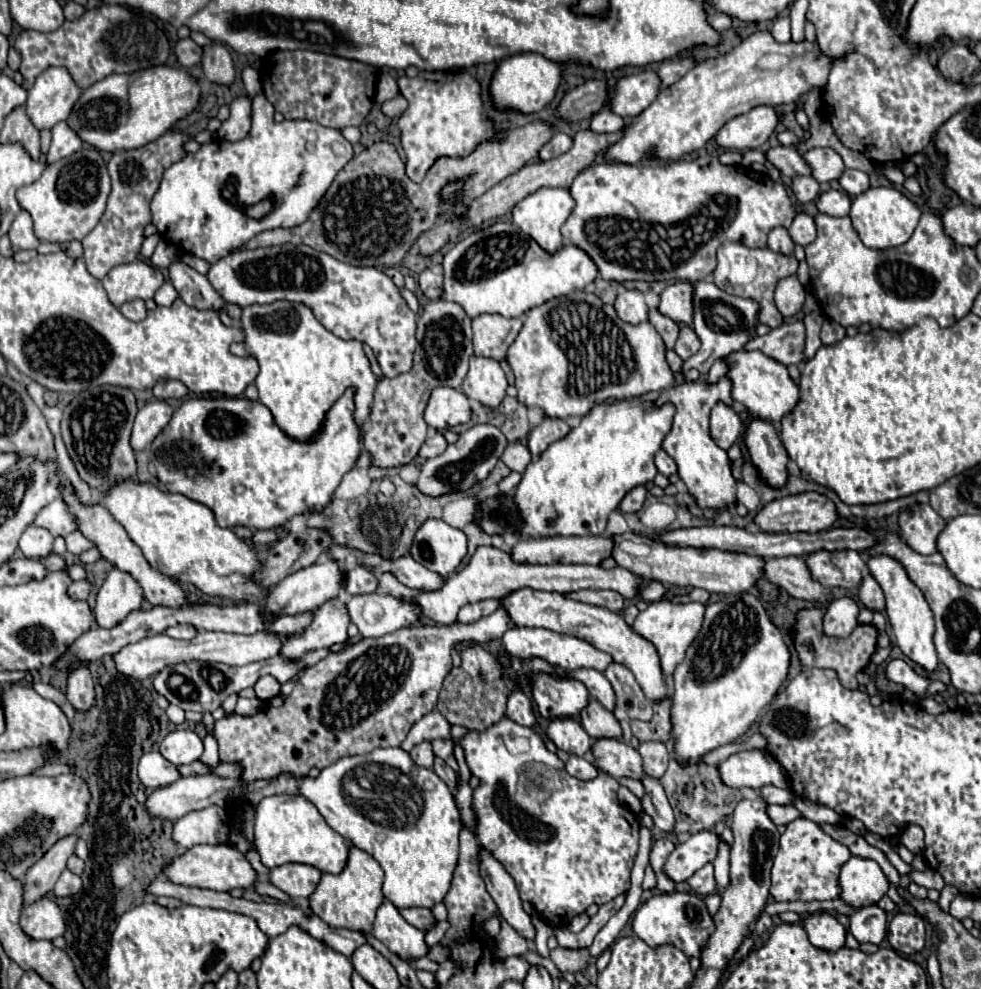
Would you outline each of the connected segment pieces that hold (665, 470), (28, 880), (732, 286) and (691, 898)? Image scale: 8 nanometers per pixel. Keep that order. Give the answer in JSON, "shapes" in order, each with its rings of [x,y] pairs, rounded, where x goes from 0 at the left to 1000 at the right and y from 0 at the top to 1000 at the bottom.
{"shapes":[[[[674,454],[670,460],[668,460],[668,470],[670,470],[670,474],[672,474],[672,478],[676,478],[676,480],[686,480],[686,478],[690,478],[690,470],[688,470],[688,466]]],[[[72,842],[64,848],[60,848],[25,885],[23,889],[23,907],[25,915],[32,911],[38,911],[40,907],[46,907],[50,901],[54,901],[54,895],[60,887],[60,883],[66,879],[68,869],[76,860],[78,844]]],[[[741,244],[731,252],[731,270],[727,274],[727,286],[745,298],[772,304],[774,306],[774,327],[790,333],[790,331],[798,329],[798,321],[792,314],[790,302],[788,302],[790,290],[796,282],[812,278],[812,268],[814,268],[814,264],[808,258],[800,260],[782,250],[780,252],[764,252],[757,246]]],[[[670,903],[662,907],[657,913],[651,915],[651,919],[645,923],[645,943],[655,949],[662,958],[672,956],[686,956],[694,960],[700,968],[715,968],[715,960],[721,956],[723,947],[729,941],[729,931],[721,921],[721,915],[717,909],[708,903]]]]}

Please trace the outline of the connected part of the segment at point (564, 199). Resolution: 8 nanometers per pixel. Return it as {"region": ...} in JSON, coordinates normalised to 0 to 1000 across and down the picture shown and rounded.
{"region":[[[554,189],[547,195],[535,199],[533,203],[529,203],[523,209],[523,225],[537,236],[541,242],[545,242],[549,246],[549,250],[554,250],[558,256],[568,256],[574,250],[574,240],[572,240],[572,228],[578,223],[578,219],[582,217],[586,209],[586,203],[582,199],[582,195],[578,191],[562,191],[562,189]]]}

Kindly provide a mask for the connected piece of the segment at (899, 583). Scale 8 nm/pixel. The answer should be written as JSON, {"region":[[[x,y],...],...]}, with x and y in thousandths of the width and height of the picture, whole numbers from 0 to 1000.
{"region":[[[898,559],[898,561],[890,561],[884,565],[884,575],[886,579],[890,581],[890,585],[898,592],[900,600],[902,600],[902,606],[904,606],[904,626],[910,634],[910,640],[912,640],[912,650],[916,652],[916,656],[933,670],[937,670],[939,674],[943,674],[945,678],[951,678],[957,670],[955,666],[955,660],[953,660],[953,654],[951,654],[951,638],[953,638],[953,630],[951,630],[951,624],[949,624],[949,616],[939,600],[939,596],[927,585],[923,573]]]}

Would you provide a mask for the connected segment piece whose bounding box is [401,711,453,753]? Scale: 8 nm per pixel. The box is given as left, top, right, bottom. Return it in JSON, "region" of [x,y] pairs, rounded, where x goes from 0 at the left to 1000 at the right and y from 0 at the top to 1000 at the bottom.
{"region":[[[441,719],[439,723],[425,729],[419,735],[419,739],[417,739],[415,747],[411,749],[409,757],[417,761],[429,749],[441,749],[441,747],[462,747],[460,745],[460,731],[448,719]]]}

